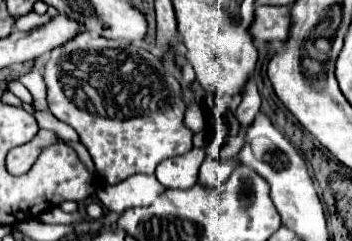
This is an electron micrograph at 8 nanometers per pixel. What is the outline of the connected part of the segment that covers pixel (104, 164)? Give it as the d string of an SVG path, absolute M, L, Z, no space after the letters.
M80 31L58 49L52 49L44 69L44 81L48 87L50 113L80 135L80 143L94 161L96 177L106 185L118 185L136 173L154 175L154 169L164 159L184 155L192 149L194 133L184 125L186 101L182 97L180 79L162 65L162 57L150 51Z

